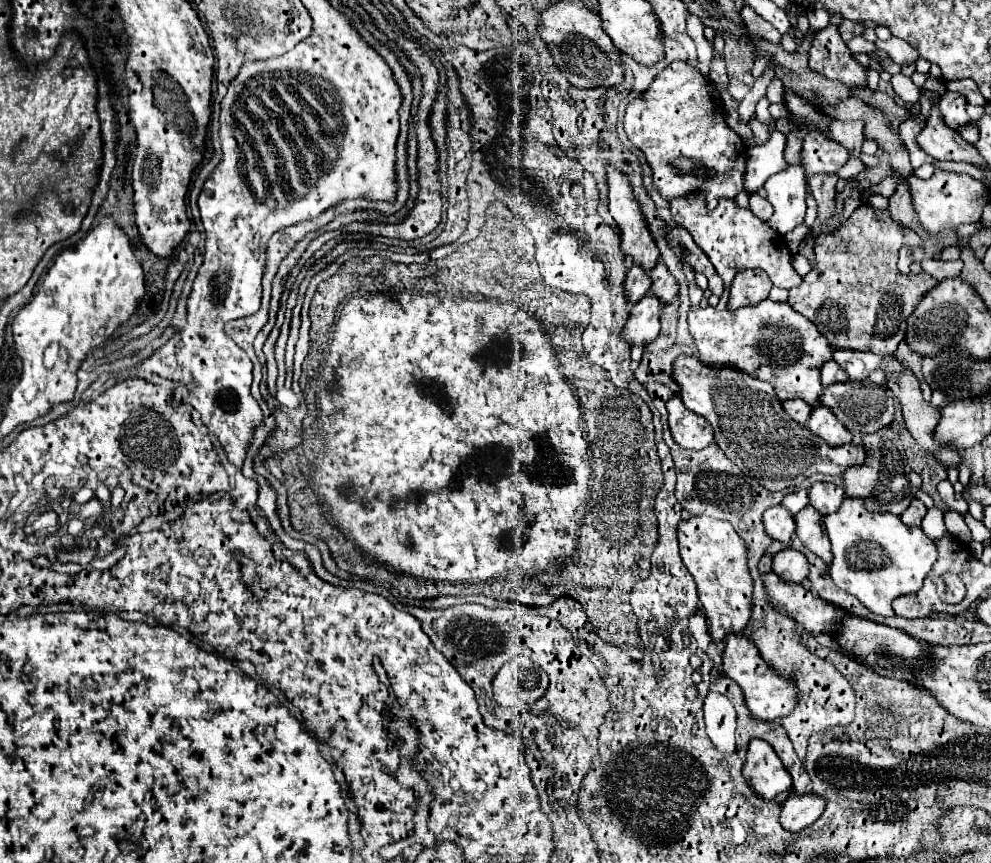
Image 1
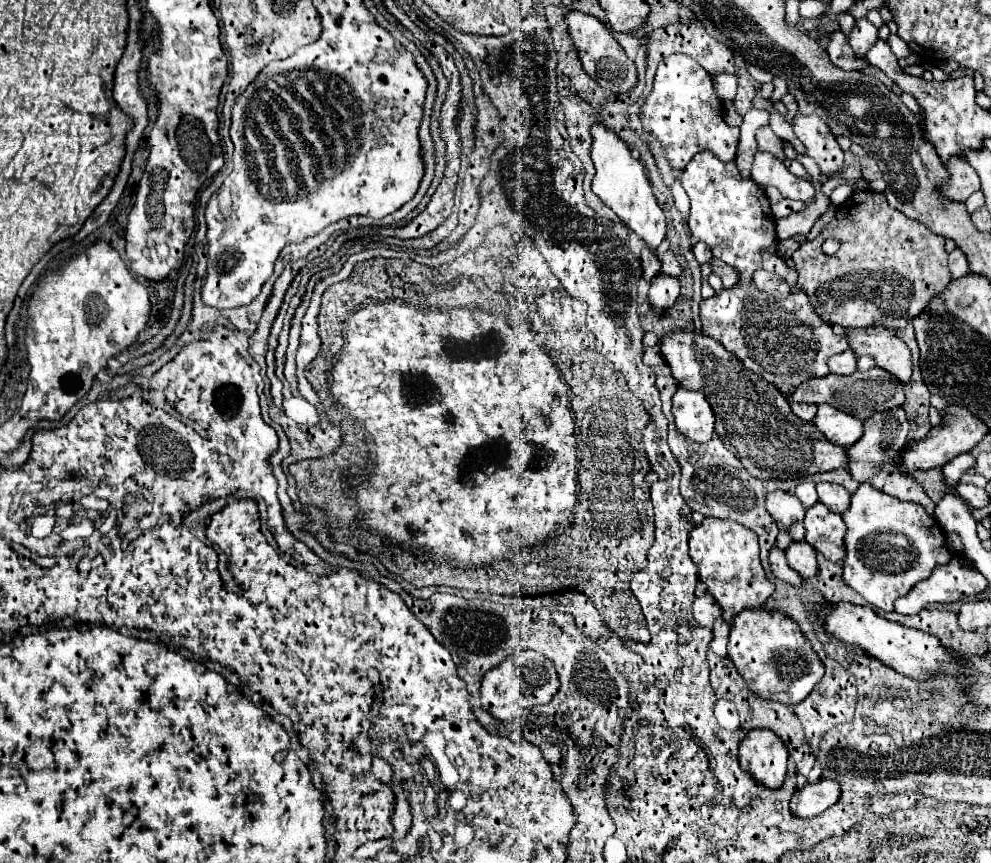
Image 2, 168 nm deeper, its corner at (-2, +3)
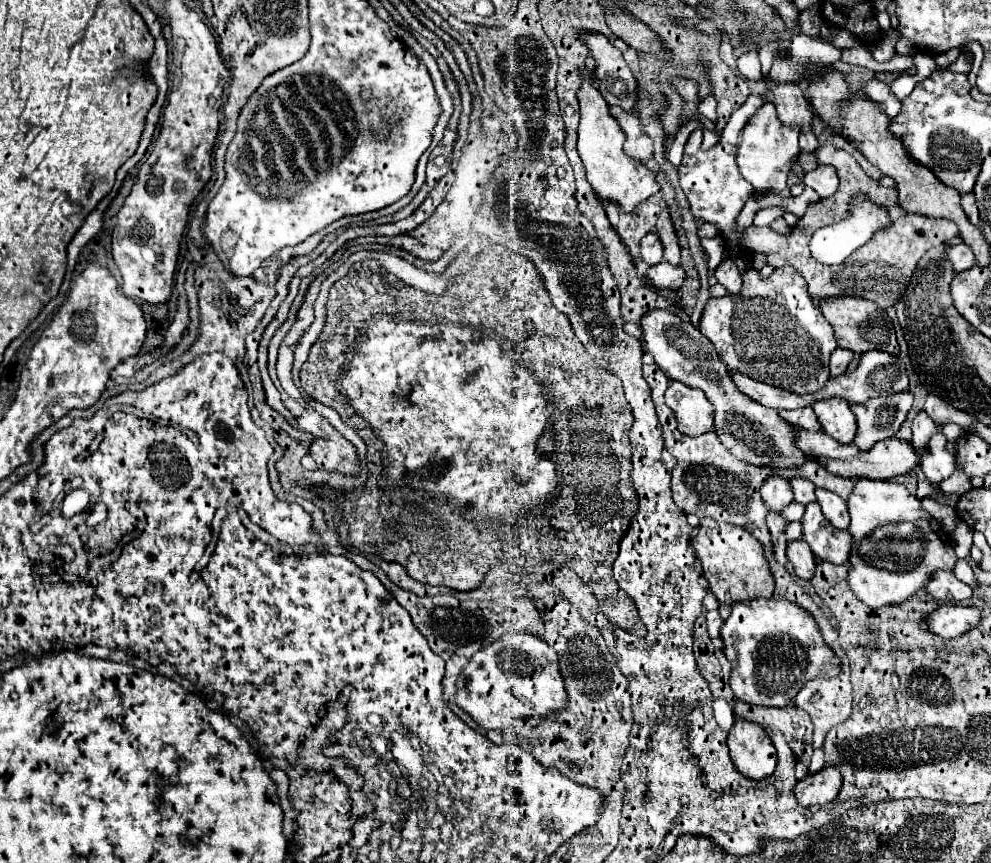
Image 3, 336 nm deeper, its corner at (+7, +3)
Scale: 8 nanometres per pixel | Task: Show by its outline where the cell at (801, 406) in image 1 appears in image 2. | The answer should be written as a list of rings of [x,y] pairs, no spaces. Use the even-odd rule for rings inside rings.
[[[790,404],[792,406],[792,412],[804,420],[804,422],[814,422],[814,416],[816,416],[816,406],[814,404]]]

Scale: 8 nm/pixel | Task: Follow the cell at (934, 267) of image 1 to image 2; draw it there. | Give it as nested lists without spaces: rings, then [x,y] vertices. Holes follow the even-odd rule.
[[[958,246],[948,254],[948,266],[950,266],[950,272],[952,272],[952,280],[962,278],[962,276],[966,276],[970,272],[968,260],[966,260],[964,252]]]

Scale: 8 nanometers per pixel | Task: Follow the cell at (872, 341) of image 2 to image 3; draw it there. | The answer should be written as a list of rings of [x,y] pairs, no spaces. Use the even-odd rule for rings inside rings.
[[[835,298],[835,300],[823,300],[819,304],[825,320],[833,326],[837,344],[841,348],[847,348],[855,354],[863,354],[867,350],[883,350],[889,354],[899,354],[899,344],[895,338],[895,328],[887,316],[885,310],[881,310],[877,304],[871,304],[871,300],[865,298]]]

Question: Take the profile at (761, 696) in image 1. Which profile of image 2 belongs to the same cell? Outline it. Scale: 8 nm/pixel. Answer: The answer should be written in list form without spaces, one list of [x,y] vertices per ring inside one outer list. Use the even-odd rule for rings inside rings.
[[[748,608],[736,614],[730,628],[728,656],[756,696],[788,706],[802,702],[824,676],[822,660],[812,650],[800,626],[786,616],[786,612]]]

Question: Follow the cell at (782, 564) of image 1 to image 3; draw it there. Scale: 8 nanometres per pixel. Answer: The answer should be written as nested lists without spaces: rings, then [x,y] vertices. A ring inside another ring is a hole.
[[[793,540],[793,542],[789,542],[789,544],[787,544],[787,560],[791,562],[793,572],[795,572],[799,578],[809,580],[809,578],[813,576],[817,560],[815,560],[815,556],[813,556],[813,552],[811,552],[811,548],[809,548],[807,542],[803,542],[803,540]]]

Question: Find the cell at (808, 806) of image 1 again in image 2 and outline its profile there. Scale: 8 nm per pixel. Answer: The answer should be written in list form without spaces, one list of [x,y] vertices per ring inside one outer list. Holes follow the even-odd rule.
[[[820,778],[814,784],[806,784],[796,790],[790,800],[790,810],[798,818],[814,818],[816,814],[828,810],[840,798],[840,784],[836,780]]]

